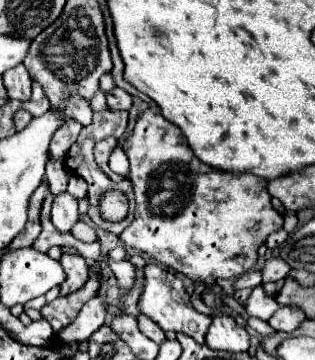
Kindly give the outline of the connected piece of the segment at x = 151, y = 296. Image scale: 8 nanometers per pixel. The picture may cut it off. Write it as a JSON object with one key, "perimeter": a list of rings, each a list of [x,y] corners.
{"perimeter":[[[148,264],[144,268],[144,292],[140,298],[140,310],[148,318],[152,318],[164,332],[182,332],[186,336],[192,336],[198,344],[204,344],[206,332],[212,324],[210,316],[204,316],[194,310],[194,306],[190,304],[190,294],[186,294],[182,286],[182,280],[154,264]]]}

